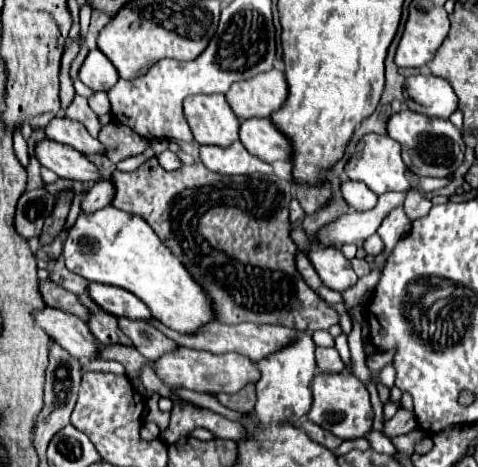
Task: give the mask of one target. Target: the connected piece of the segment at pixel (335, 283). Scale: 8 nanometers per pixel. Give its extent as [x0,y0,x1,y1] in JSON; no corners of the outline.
[308,248,358,292]

